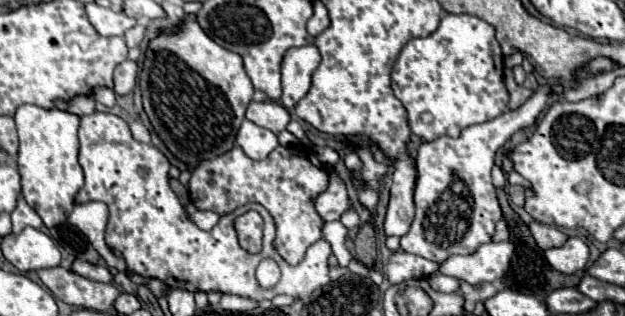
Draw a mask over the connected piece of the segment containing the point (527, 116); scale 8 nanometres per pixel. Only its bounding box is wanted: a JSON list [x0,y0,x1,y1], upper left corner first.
[400,86,562,264]

